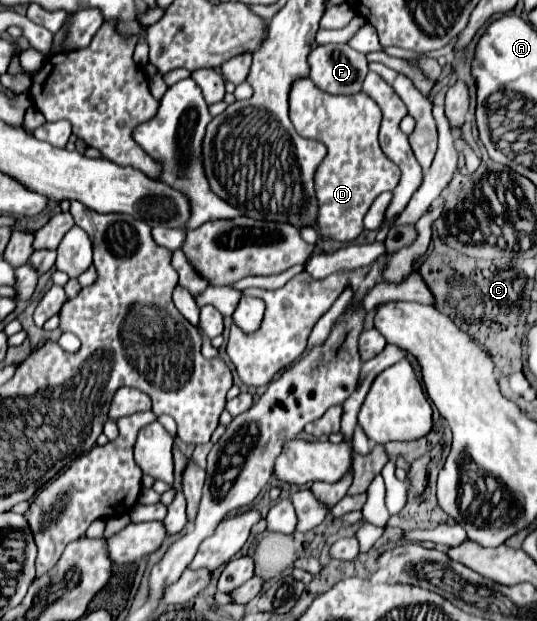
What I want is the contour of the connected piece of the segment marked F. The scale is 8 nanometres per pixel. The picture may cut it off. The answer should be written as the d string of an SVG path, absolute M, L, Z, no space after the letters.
M347 44L315 46L309 54L311 80L329 94L357 94L367 74L365 54Z

